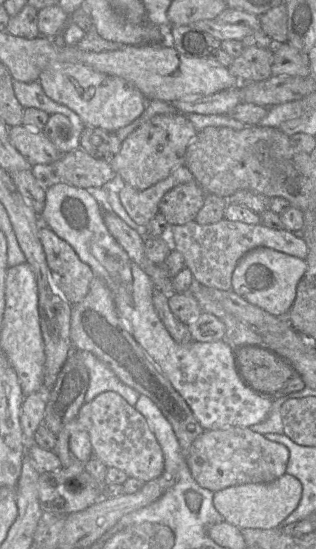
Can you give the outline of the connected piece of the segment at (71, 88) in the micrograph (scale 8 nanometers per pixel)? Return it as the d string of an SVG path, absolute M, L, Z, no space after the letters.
M51 63L40 73L38 81L50 99L74 111L84 126L110 132L116 132L133 122L149 101L126 80L79 63Z

